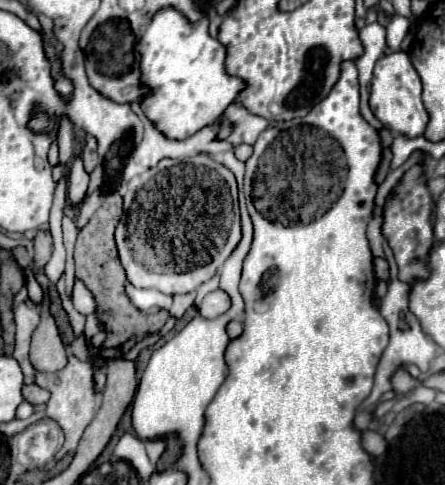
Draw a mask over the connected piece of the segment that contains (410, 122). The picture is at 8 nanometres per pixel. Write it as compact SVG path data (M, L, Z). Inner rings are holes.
M390 52L384 54L374 68L372 86L370 86L370 108L374 116L390 126L394 132L406 134L406 136L420 136L426 130L428 124L428 112L422 104L422 80L416 72L416 68L410 62L408 52Z

